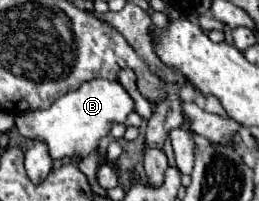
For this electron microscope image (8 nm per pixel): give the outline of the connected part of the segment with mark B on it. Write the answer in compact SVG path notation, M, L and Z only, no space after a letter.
M92 79L82 83L76 91L68 91L56 99L48 109L34 109L16 115L16 127L22 137L30 141L42 141L48 145L52 159L64 157L88 157L96 151L98 141L110 133L114 123L124 123L128 113L134 111L134 101L118 81Z

